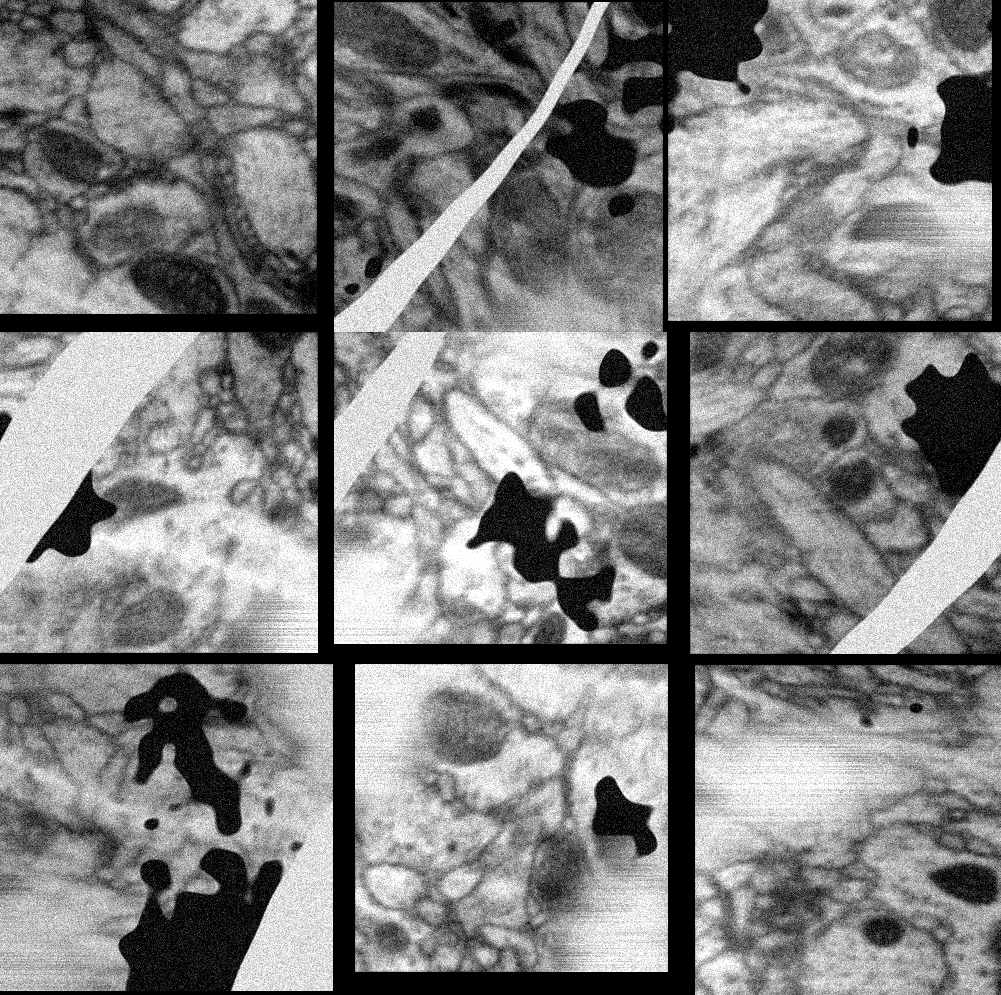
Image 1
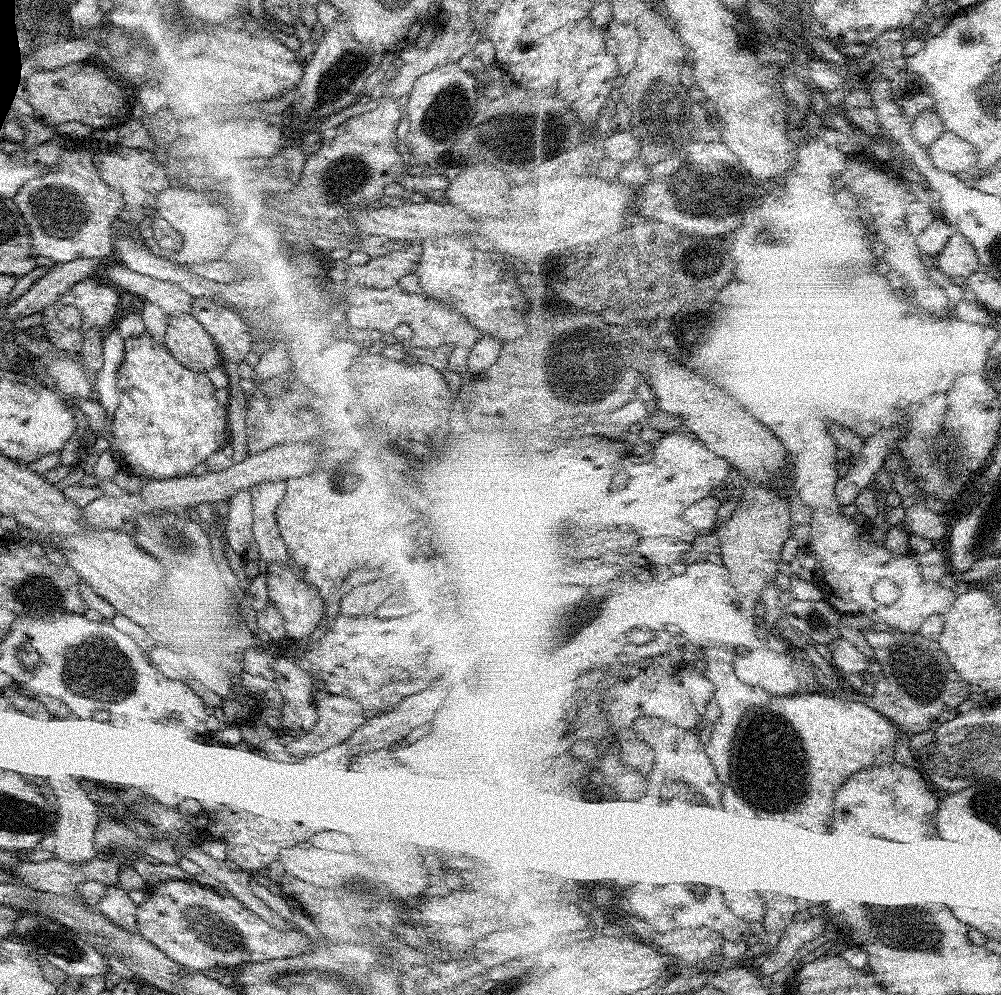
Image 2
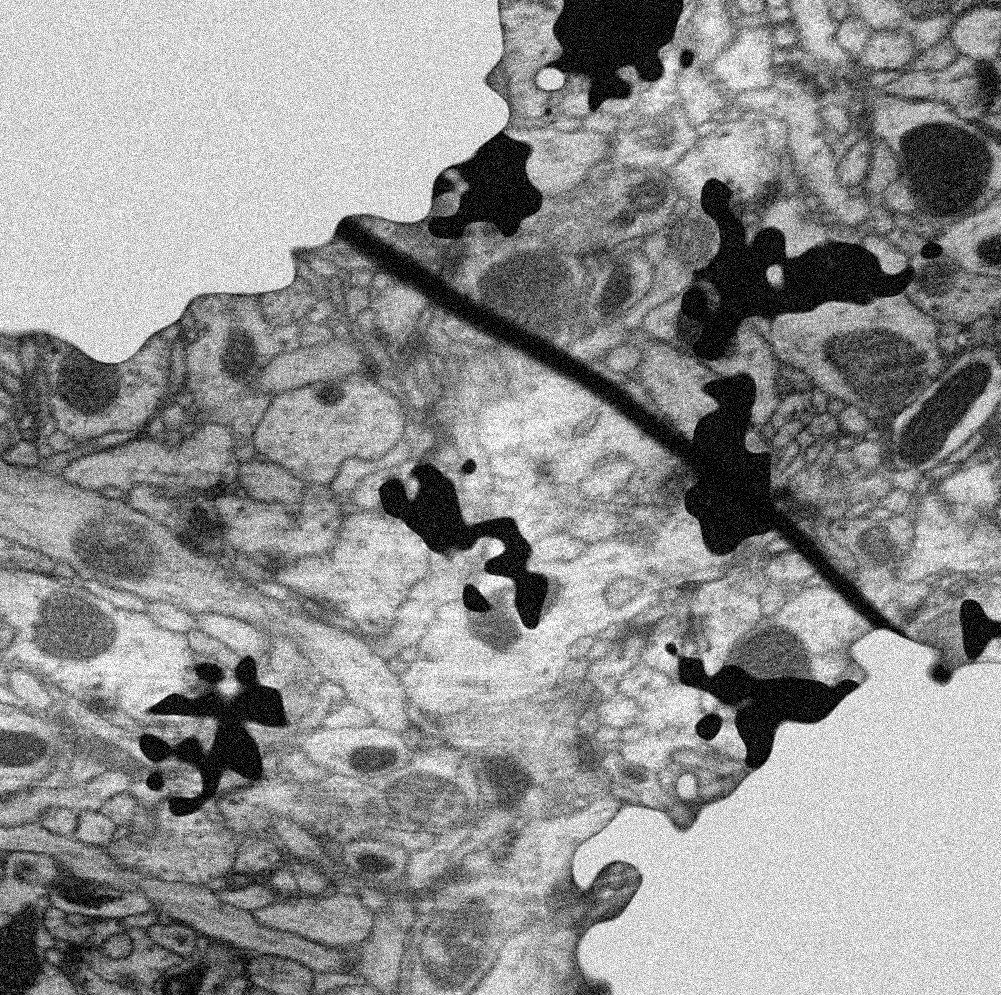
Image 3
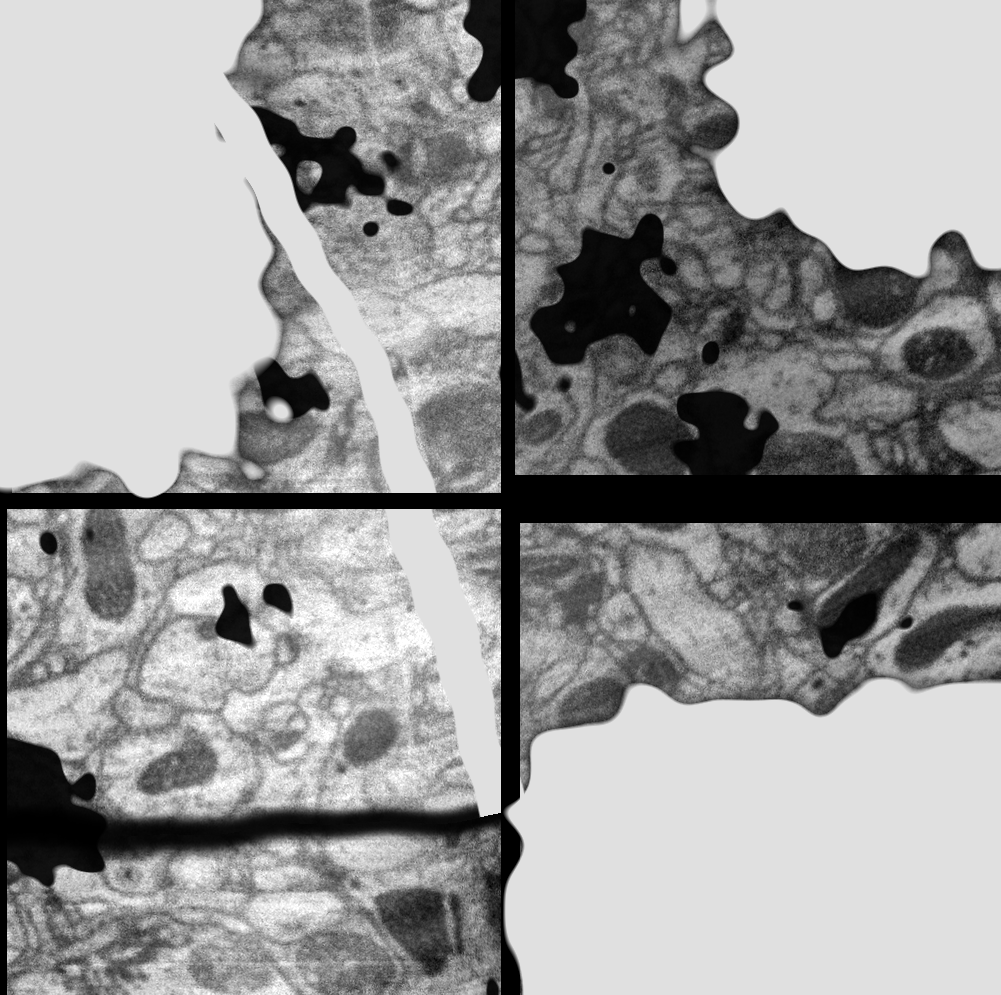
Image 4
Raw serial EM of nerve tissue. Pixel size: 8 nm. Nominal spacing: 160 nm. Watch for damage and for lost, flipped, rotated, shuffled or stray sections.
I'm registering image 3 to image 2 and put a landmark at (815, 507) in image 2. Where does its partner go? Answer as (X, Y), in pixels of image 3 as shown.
(759, 437)

